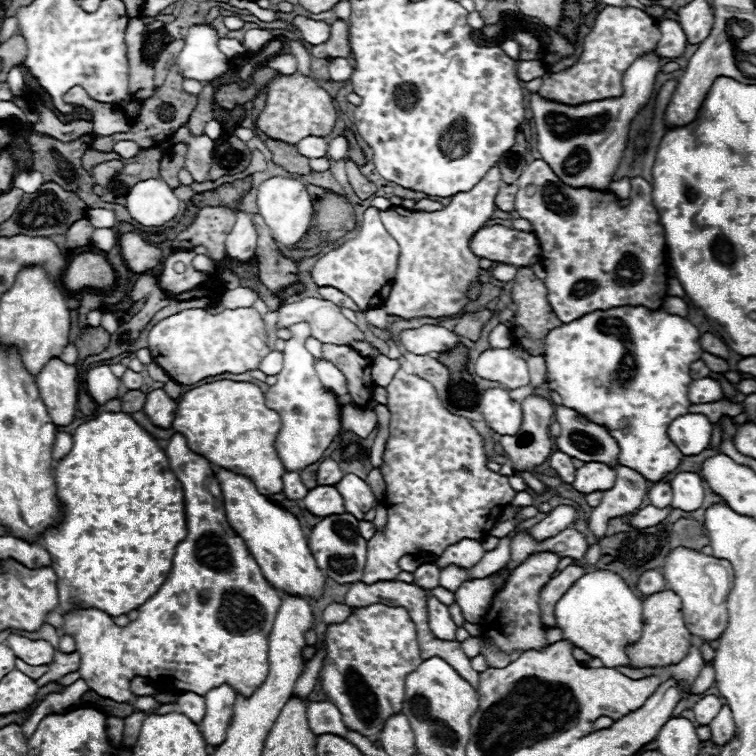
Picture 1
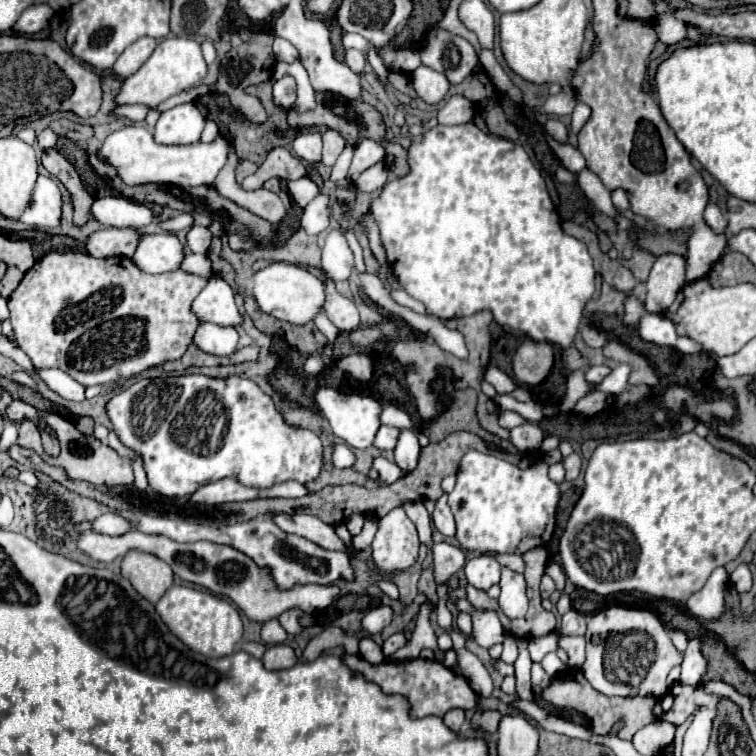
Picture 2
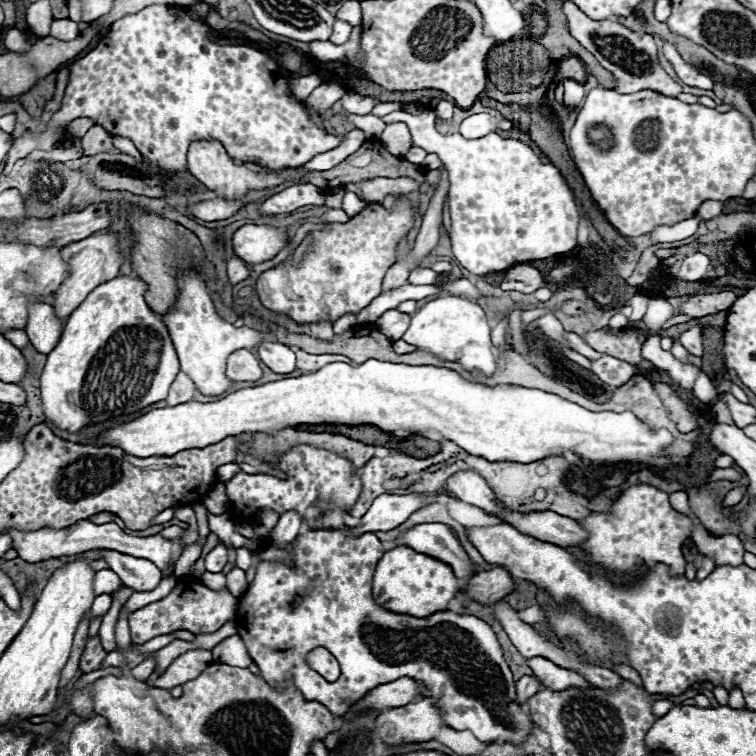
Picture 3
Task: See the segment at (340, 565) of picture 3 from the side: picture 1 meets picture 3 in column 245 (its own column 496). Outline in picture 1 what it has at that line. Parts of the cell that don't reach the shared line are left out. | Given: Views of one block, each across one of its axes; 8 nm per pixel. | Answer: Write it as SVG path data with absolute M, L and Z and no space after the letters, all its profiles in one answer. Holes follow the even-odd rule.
M540 552L530 554L506 580L504 588L500 588L494 594L494 600L480 622L484 628L484 636L494 640L504 652L512 650L532 650L532 648L544 648L548 646L544 632L546 626L540 620L540 608L538 608L538 594L544 588L544 584L554 576L556 566L560 562L560 556L554 552Z

